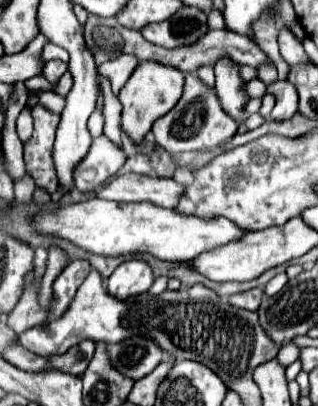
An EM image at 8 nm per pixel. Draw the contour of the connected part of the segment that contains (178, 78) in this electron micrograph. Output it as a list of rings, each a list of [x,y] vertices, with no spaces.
[[[140,62],[118,94],[124,106],[122,130],[134,142],[140,142],[146,136],[146,132],[152,128],[152,124],[176,106],[178,98],[182,96],[182,88],[184,88],[184,74],[180,70],[174,70],[172,66],[162,66],[158,62]]]

